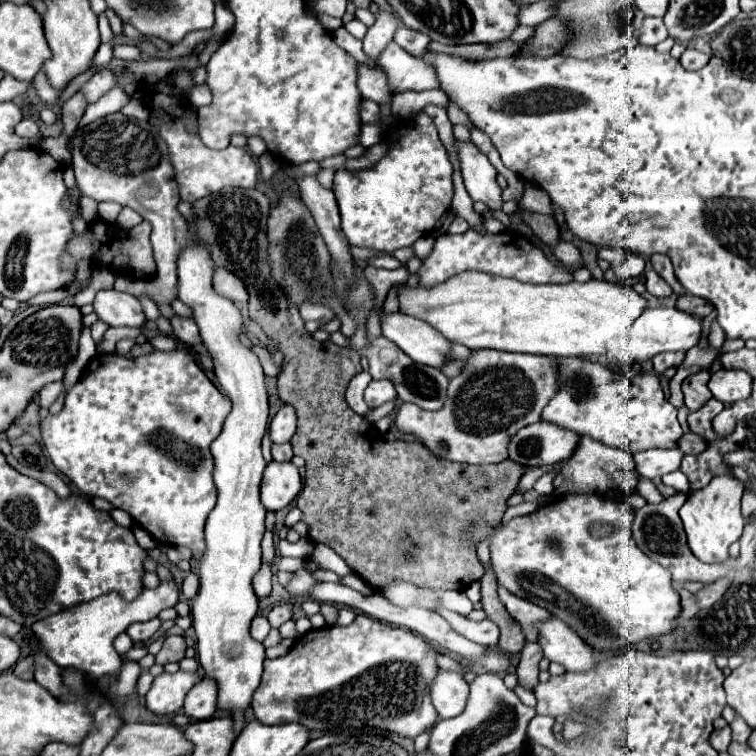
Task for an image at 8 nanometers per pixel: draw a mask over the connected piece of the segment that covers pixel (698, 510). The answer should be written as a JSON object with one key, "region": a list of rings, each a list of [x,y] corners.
{"region":[[[718,475],[706,487],[690,491],[686,503],[680,507],[680,519],[688,535],[692,553],[704,563],[722,563],[728,559],[728,547],[740,539],[744,519],[740,515],[740,499],[744,485],[734,475]]]}

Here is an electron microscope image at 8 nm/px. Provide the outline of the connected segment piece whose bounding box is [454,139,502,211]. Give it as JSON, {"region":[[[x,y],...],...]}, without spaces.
{"region":[[[454,141],[464,185],[474,201],[484,201],[488,209],[502,207],[502,191],[496,183],[496,169],[472,141]]]}

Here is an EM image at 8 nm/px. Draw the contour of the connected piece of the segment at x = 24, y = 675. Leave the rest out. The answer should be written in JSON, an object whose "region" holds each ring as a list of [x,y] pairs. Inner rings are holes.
{"region":[[[26,657],[26,659],[22,659],[22,661],[18,661],[16,663],[16,667],[14,667],[14,673],[20,677],[20,679],[32,679],[34,677],[34,661],[32,661],[32,657]]]}

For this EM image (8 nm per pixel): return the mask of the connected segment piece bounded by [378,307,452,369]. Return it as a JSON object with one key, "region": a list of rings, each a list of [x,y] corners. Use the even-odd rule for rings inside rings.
{"region":[[[382,307],[378,309],[382,335],[396,343],[408,357],[416,363],[442,367],[450,361],[450,341],[442,337],[440,331],[430,327],[430,323],[420,321],[416,317],[396,313],[384,313]]]}

